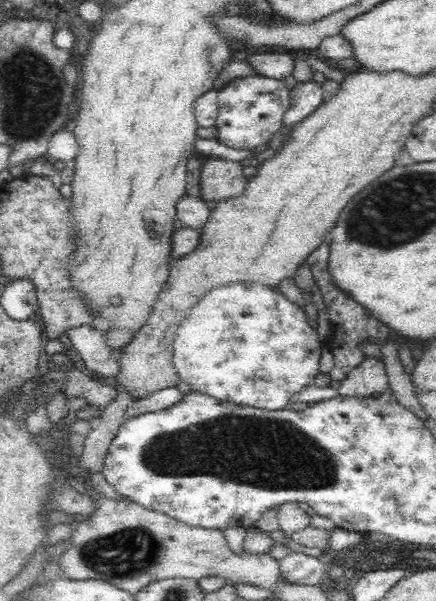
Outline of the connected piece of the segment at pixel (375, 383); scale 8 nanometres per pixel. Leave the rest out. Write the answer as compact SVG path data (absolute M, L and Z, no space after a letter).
M365 356L362 363L340 383L338 394L344 397L372 397L389 389L381 357Z

